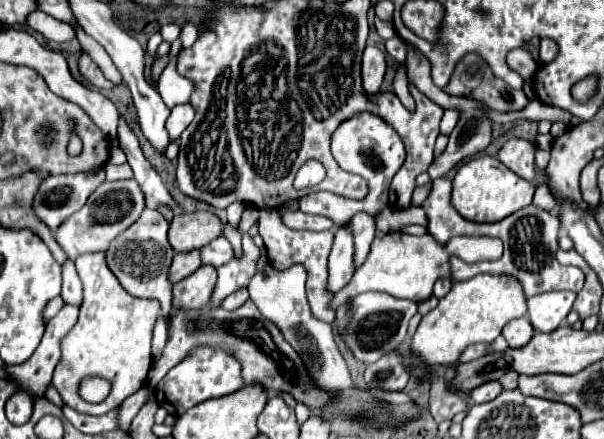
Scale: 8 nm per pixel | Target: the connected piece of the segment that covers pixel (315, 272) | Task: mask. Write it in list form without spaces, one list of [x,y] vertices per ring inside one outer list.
[[[259,209],[259,235],[265,241],[269,263],[275,269],[287,269],[295,263],[305,265],[307,275],[309,275],[307,277],[307,299],[309,299],[311,313],[319,321],[333,323],[335,321],[335,311],[331,309],[333,293],[327,291],[327,257],[329,257],[331,243],[333,243],[333,231],[319,231],[319,233],[317,231],[293,231],[281,221],[277,209]]]

